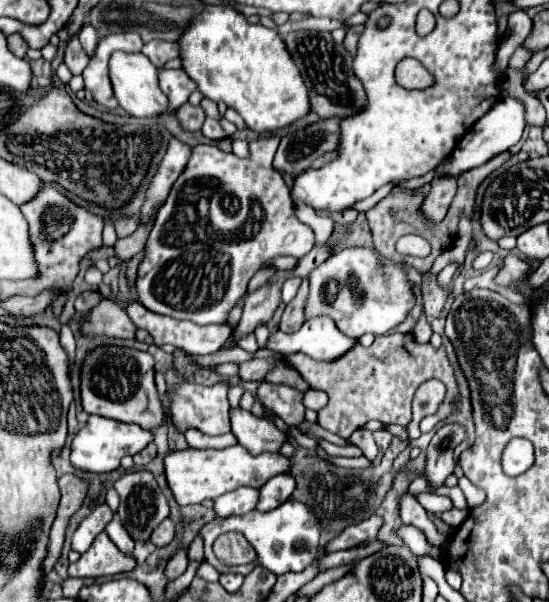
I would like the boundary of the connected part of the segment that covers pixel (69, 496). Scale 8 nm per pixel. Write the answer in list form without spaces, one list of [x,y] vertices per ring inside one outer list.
[[[63,475],[59,479],[59,489],[61,489],[61,501],[59,501],[59,509],[57,509],[57,517],[53,521],[53,529],[49,533],[49,545],[47,545],[47,555],[41,563],[41,575],[43,579],[53,571],[55,563],[61,557],[61,549],[65,543],[65,531],[69,527],[69,521],[73,517],[73,513],[79,511],[79,507],[83,505],[87,491],[89,491],[89,483],[77,475]]]

